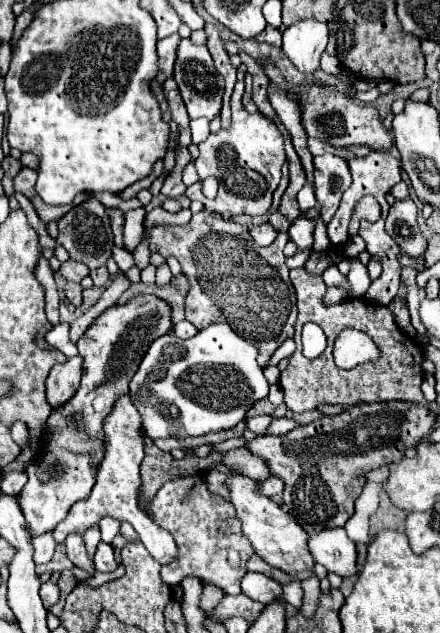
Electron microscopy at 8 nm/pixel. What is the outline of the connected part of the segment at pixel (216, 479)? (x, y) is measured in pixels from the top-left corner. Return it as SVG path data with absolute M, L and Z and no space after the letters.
M207 469L205 475L207 475L211 491L215 491L215 495L221 495L223 499L229 499L229 489L225 485L225 475L219 469Z

